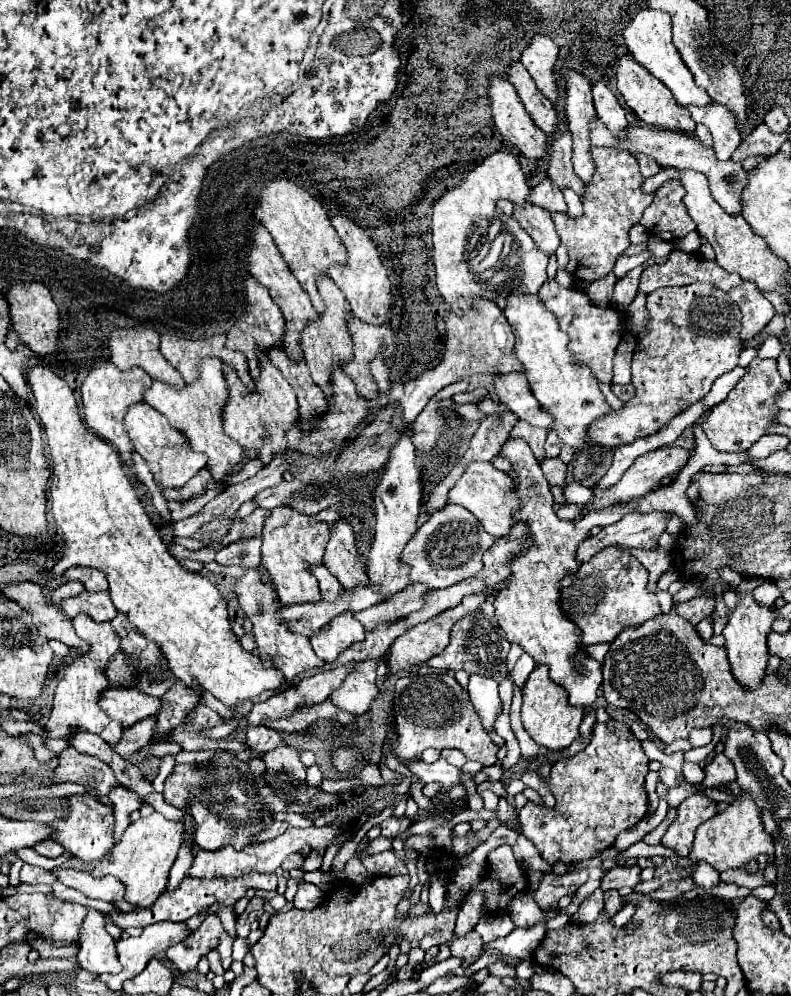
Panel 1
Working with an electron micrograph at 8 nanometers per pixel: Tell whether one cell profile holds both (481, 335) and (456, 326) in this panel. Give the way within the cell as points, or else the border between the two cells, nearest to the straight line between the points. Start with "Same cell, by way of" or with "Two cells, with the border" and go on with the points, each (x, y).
Same cell, by way of (470, 333)

